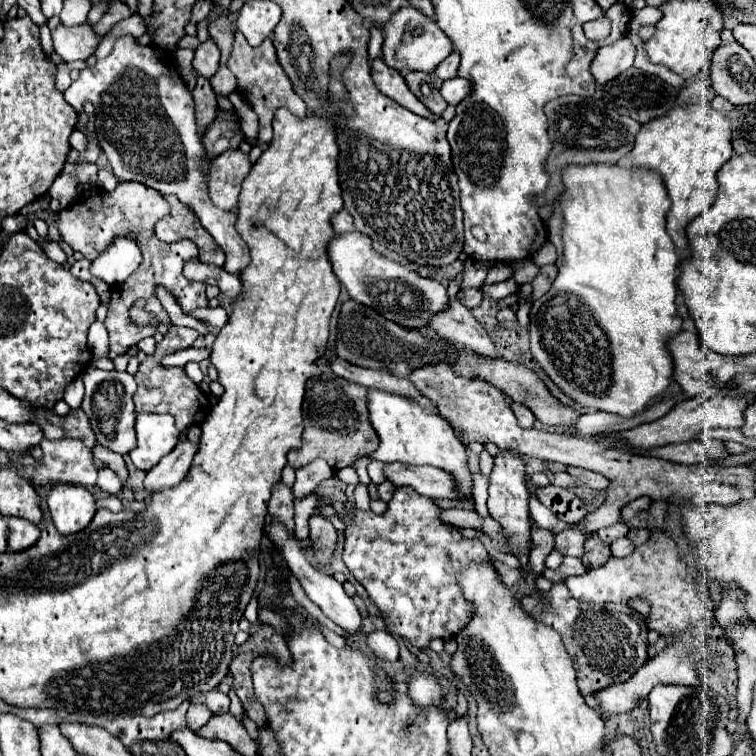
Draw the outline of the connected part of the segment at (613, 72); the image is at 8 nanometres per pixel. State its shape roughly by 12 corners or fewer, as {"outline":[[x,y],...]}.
{"outline":[[623,37],[599,47],[591,75],[603,85],[629,69],[635,45]]}

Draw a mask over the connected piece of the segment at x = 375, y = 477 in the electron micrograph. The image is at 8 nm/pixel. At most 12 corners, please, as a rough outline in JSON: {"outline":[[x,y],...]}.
{"outline":[[373,461],[368,474],[376,485],[385,481],[385,463]]}

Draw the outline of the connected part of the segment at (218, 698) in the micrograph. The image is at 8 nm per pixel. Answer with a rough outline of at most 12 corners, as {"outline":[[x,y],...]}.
{"outline":[[219,691],[205,695],[205,705],[213,713],[229,711],[229,697]]}

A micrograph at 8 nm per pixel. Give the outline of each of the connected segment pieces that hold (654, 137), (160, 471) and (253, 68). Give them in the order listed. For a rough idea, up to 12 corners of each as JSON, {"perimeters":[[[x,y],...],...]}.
{"perimeters":[[[677,105],[641,125],[633,167],[663,177],[667,233],[717,197],[733,155],[731,123],[709,105]],[[187,437],[161,459],[143,483],[149,493],[187,475],[199,443]],[[233,29],[227,67],[269,143],[275,111],[307,115],[271,39],[249,47]]]}

